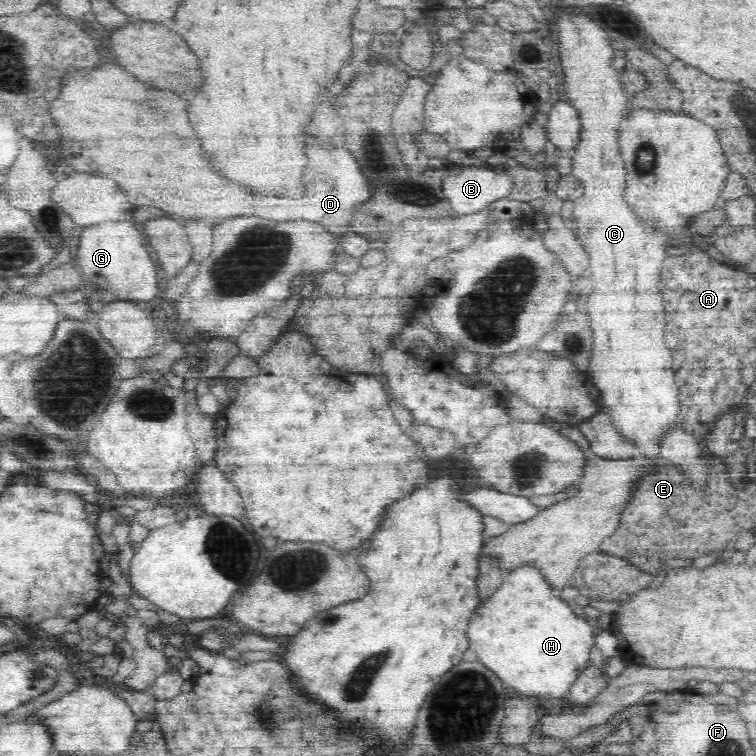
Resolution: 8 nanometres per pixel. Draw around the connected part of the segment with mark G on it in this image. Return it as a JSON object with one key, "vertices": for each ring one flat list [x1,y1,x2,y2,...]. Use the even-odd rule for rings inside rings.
{"vertices":[[102,222,98,226,86,226,79,238,80,245,76,257,78,260,74,260,74,262,80,272,84,274,84,276,80,275,82,278,86,278,84,280,84,282,88,282,86,285,90,288,90,282,94,284,94,288,90,289,96,290,96,292,90,292,90,295,94,296,94,300,97,300,98,296,102,296,99,299,105,303,114,300,132,301,155,298,158,274,150,254,142,246,142,236,134,224],[122,260,126,264,126,270,122,270]]}

